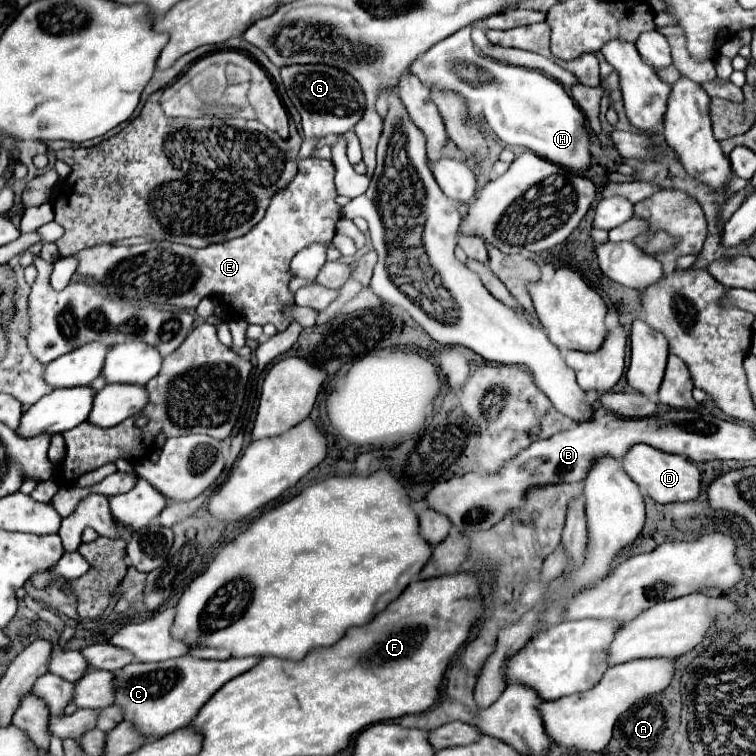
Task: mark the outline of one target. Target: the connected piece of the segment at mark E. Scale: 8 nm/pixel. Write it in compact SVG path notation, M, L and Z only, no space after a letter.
M309 157L299 163L299 171L295 179L275 193L271 197L271 203L267 207L265 217L261 219L259 225L255 225L249 233L243 237L225 241L225 243L215 243L203 249L187 247L187 245L175 245L167 241L149 241L143 245L95 245L89 249L79 251L73 255L79 265L75 271L75 277L95 281L101 289L105 289L111 297L121 297L129 301L149 301L153 305L173 305L179 309L195 309L203 297L217 297L223 299L223 303L229 307L229 315L233 317L243 317L247 323L273 323L277 331L285 331L289 327L289 321L283 317L281 309L285 305L293 303L293 295L289 293L289 263L299 253L301 249L313 245L313 243L323 243L329 245L333 235L335 235L335 223L341 219L339 211L341 207L335 203L337 191L333 183L335 167L327 159L319 157Z

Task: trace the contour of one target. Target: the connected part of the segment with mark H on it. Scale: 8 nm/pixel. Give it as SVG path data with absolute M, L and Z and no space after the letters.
M481 23L459 29L455 35L433 45L423 57L413 61L409 67L425 85L435 85L439 89L463 93L475 93L483 107L483 115L493 133L507 145L517 145L533 151L535 155L569 169L571 173L583 175L589 169L589 131L585 125L585 115L577 109L575 101L565 93L565 89L551 77L531 71L525 67L515 67L487 59L479 55L467 35Z

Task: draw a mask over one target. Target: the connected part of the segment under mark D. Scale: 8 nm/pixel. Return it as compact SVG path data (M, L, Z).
M635 445L623 457L623 467L627 475L639 485L643 495L651 497L657 503L673 503L673 501L691 501L701 493L701 471L687 459L679 455L667 455L649 445Z

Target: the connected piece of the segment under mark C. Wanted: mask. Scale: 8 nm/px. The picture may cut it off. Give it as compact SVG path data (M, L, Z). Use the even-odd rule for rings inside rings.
M175 657L161 663L131 663L117 671L115 675L115 703L123 711L123 719L133 723L133 727L145 737L145 739L159 739L163 735L169 735L177 729L183 729L189 725L189 721L195 717L195 713L203 707L203 703L229 679L249 671L259 659L227 659L227 661L203 661L195 657Z

